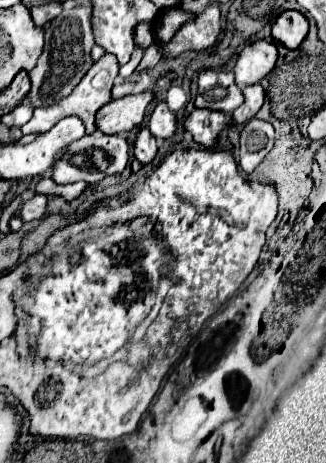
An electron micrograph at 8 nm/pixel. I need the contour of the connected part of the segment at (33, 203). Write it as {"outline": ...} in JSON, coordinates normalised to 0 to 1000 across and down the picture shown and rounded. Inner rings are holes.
{"outline":[[[113,419],[107,428],[95,428],[89,436],[77,436],[64,445],[64,471],[77,479],[126,475],[132,467],[144,467],[144,423],[132,423],[132,419]]]}

